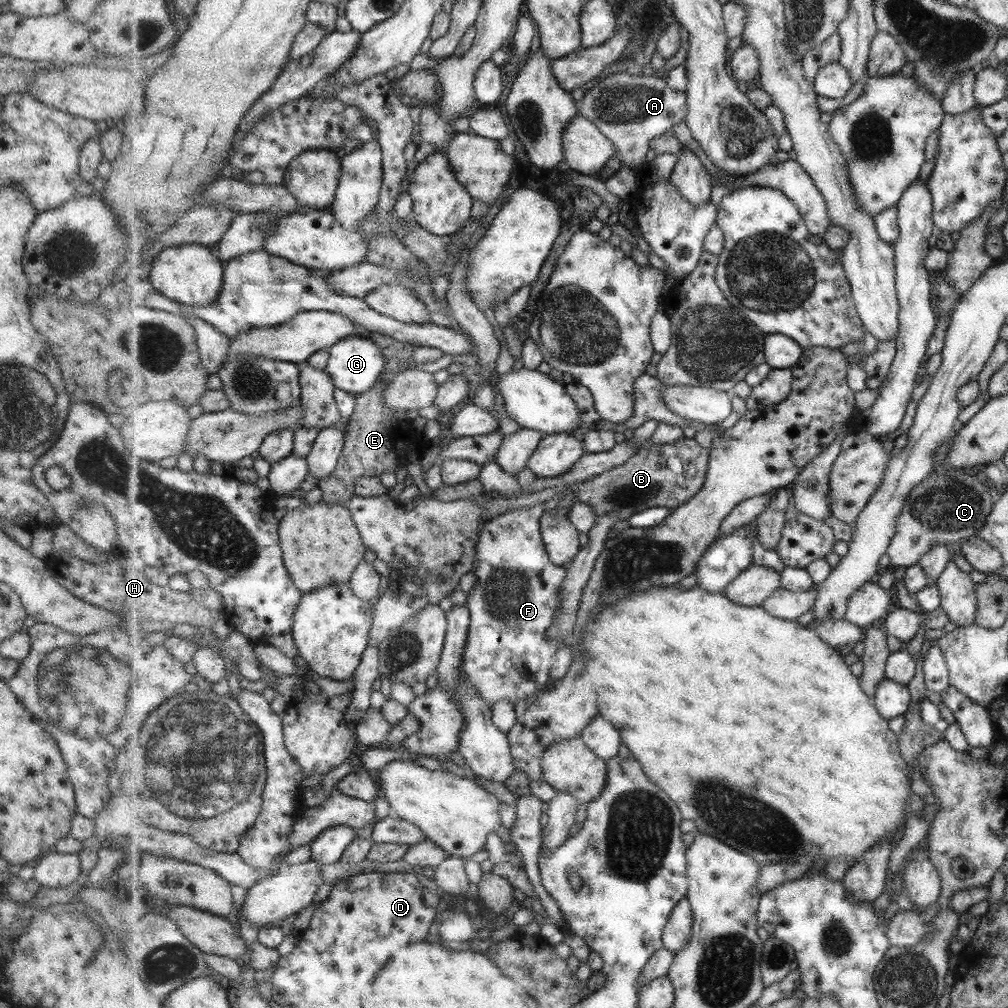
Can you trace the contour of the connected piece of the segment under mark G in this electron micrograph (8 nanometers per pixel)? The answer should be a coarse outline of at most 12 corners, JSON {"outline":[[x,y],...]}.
{"outline":[[358,334],[330,347],[324,371],[355,397],[372,390],[388,364]]}

